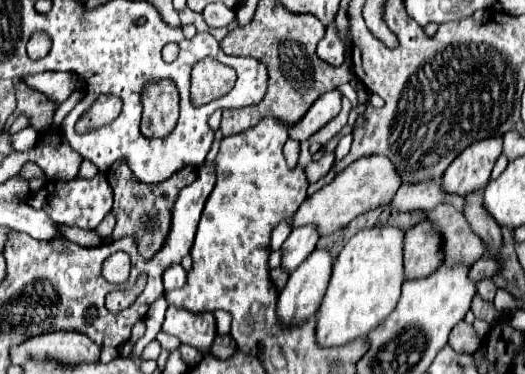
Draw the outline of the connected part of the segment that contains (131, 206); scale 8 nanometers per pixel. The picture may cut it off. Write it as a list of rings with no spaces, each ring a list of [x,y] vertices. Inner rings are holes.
[[[115,162],[107,170],[107,180],[111,182],[111,188],[115,194],[113,214],[117,218],[117,226],[113,230],[113,240],[119,240],[123,236],[133,236],[137,240],[139,254],[145,260],[153,258],[159,252],[159,248],[163,246],[163,242],[167,240],[167,234],[171,230],[171,210],[173,210],[179,190],[185,188],[187,184],[191,184],[195,178],[197,178],[197,168],[183,168],[183,170],[179,170],[179,174],[171,176],[167,182],[147,186],[131,174],[131,170],[127,168],[125,162]],[[137,228],[141,228],[141,230],[137,232]]]

